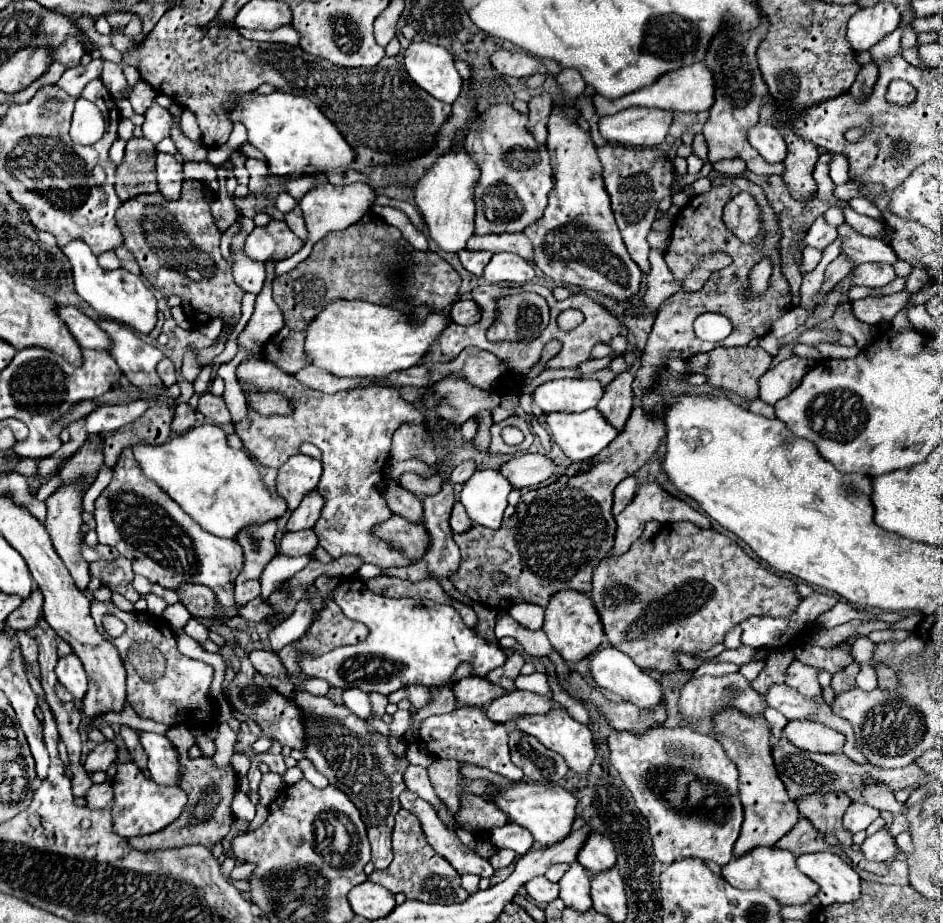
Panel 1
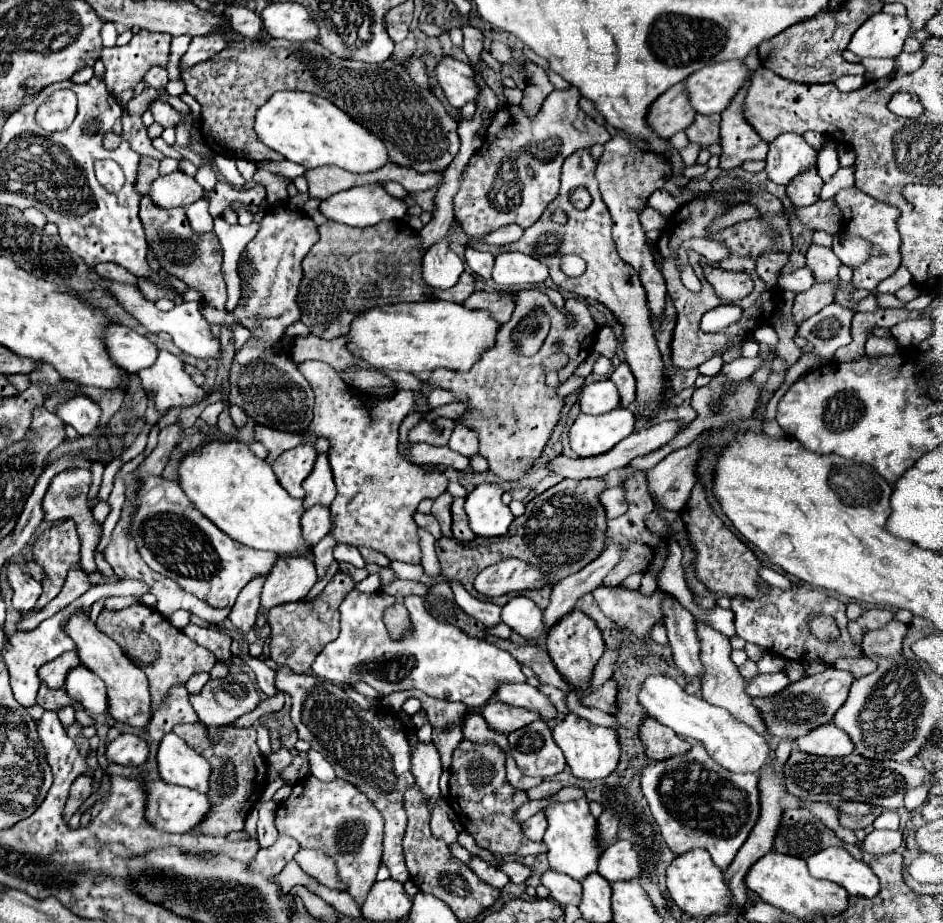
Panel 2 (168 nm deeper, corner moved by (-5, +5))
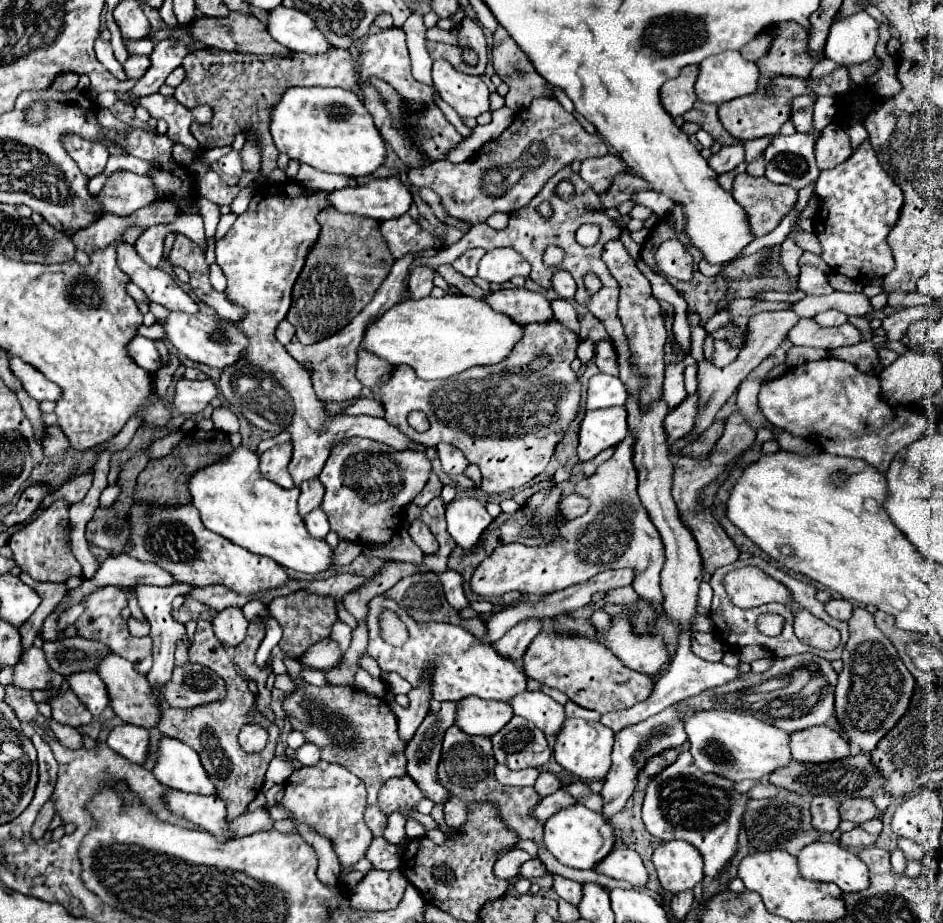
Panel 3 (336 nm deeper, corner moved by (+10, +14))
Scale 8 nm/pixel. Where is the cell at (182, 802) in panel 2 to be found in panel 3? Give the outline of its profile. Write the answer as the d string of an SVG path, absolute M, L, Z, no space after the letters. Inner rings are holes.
M168 788L162 800L172 814L186 818L216 836L224 836L228 832L224 802L216 796L200 796Z

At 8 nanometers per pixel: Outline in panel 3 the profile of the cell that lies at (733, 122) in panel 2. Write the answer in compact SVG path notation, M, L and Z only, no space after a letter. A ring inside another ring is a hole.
M736 140L732 146L724 146L720 148L720 152L712 154L708 158L708 164L710 168L716 172L716 174L724 174L724 172L730 172L734 170L740 162L744 162L744 142Z

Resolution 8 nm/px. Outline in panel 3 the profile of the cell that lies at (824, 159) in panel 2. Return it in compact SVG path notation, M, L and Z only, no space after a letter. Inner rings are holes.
M798 98L792 104L792 122L796 126L796 130L801 133L812 133L815 136L817 132L812 127L814 102L812 98Z

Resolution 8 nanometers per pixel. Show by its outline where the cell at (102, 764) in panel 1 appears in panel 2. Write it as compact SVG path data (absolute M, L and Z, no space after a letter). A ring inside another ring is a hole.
M121 735L107 747L107 759L119 765L143 765L149 757L147 743L137 735Z

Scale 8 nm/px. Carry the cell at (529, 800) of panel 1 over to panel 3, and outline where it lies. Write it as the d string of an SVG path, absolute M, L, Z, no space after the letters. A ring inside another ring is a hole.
M574 804L568 808L558 810L554 816L550 816L544 824L544 838L542 838L544 846L556 856L558 862L570 866L570 868L594 868L596 862L600 862L600 858L604 858L612 846L614 846L614 830L608 824L606 818L602 818L602 814L582 806L582 804Z

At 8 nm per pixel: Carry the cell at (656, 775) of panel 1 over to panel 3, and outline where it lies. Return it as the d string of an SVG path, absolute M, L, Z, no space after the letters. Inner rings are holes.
M684 748L670 766L650 778L644 794L642 820L646 830L664 842L686 840L696 846L702 852L706 876L716 878L738 850L736 842L748 800L748 794L734 790L730 778L702 772L694 764L690 750Z

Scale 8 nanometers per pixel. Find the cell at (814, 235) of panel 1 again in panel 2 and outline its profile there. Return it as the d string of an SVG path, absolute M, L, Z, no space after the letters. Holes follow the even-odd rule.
M819 245L809 247L807 267L813 271L817 283L833 283L835 287L839 287L839 275L837 275L839 265L841 265L841 261L833 253L833 249L819 247Z

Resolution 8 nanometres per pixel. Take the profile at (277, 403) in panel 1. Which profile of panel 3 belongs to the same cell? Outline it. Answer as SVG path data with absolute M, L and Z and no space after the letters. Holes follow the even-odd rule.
M290 180L284 184L262 184L258 186L252 196L252 202L248 206L248 210L244 214L240 214L236 218L236 222L232 224L232 228L226 232L226 236L222 240L216 242L216 264L222 268L228 286L226 286L226 296L234 306L244 308L244 318L236 322L236 326L240 326L240 330L246 336L246 352L244 356L222 368L220 372L220 380L218 380L218 390L222 392L222 396L226 398L226 402L230 406L238 406L238 410L242 412L242 416L262 428L262 430L288 430L292 434L292 444L294 444L294 454L292 454L292 462L288 466L290 476L294 478L294 486L300 486L306 480L316 480L322 472L322 466L330 454L330 446L332 442L338 442L340 438L350 438L350 436L362 436L362 438L370 438L376 442L382 442L394 450L410 450L416 444L404 436L398 428L394 428L392 424L388 424L384 418L374 418L374 416L330 416L324 412L324 404L316 398L312 382L310 382L310 374L286 352L286 348L276 342L275 331L278 322L282 322L286 318L286 312L290 308L290 292L292 286L304 266L304 258L308 252L308 246L312 246L312 242L318 238L320 232L320 224L316 222L316 214L328 206L326 194L322 190L308 190L304 186L300 186L298 182Z

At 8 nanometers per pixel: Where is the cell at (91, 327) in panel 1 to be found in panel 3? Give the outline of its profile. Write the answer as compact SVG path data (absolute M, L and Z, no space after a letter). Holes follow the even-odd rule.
M134 336L132 342L128 342L128 356L148 372L156 372L160 368L160 356L154 346L154 340L150 338Z

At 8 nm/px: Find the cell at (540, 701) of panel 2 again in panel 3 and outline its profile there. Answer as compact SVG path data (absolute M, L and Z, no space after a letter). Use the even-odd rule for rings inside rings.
M520 692L510 700L514 714L532 720L546 736L556 736L564 722L564 706L544 692Z

